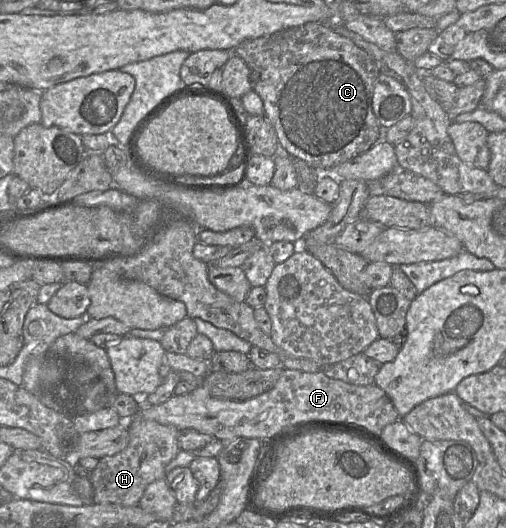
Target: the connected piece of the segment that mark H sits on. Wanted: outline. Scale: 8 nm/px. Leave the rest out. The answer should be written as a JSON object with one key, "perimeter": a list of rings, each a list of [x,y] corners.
{"perimeter":[[[140,410],[131,420],[127,420],[127,424],[127,448],[116,455],[99,459],[97,467],[91,473],[93,503],[139,505],[146,487],[153,481],[166,477],[166,466],[180,451],[178,428],[145,420],[140,416]]]}

